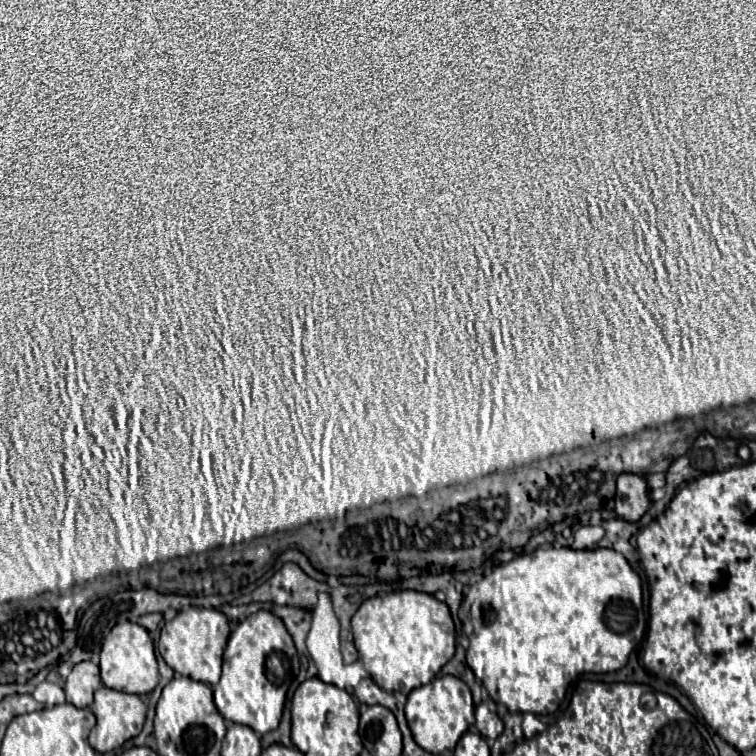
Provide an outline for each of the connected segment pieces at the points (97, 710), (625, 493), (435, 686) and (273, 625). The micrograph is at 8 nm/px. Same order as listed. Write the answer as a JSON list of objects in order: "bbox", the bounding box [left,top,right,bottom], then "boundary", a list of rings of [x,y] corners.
[{"bbox":[88,686,146,754],"boundary":[[[106,686],[96,690],[92,712],[96,716],[96,726],[94,726],[92,734],[88,736],[88,742],[96,752],[102,752],[102,754],[110,752],[110,750],[118,750],[126,740],[138,736],[144,726],[144,720],[146,720],[146,704],[136,694],[118,692],[118,690],[106,688]]]},{"bbox":[616,474,650,522],"boundary":[[[620,474],[616,486],[616,514],[626,522],[638,522],[650,506],[646,480],[636,474]]]},{"bbox":[406,676,475,754],"boundary":[[[438,676],[430,684],[420,686],[408,694],[406,720],[418,746],[432,754],[454,750],[460,736],[475,722],[475,704],[469,687],[456,676]]]},{"bbox":[212,610,298,734],"boundary":[[[260,610],[240,622],[232,630],[228,646],[224,650],[220,681],[212,687],[214,703],[220,714],[226,720],[252,726],[252,730],[256,730],[258,734],[276,730],[280,724],[288,690],[282,658],[298,658],[298,654],[280,618],[272,616],[266,610]]]}]

